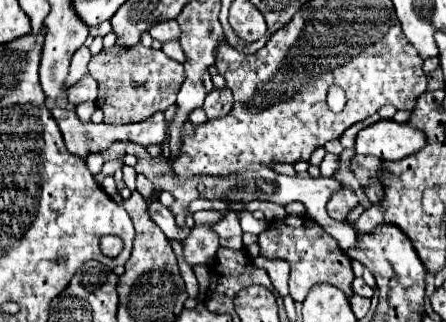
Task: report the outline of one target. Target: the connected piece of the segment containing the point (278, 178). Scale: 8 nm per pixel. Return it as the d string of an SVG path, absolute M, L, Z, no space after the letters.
M260 167L256 171L238 173L234 177L218 177L216 185L212 187L214 197L220 199L220 201L242 201L242 203L248 203L248 201L254 201L254 199L262 199L262 201L272 201L276 205L288 205L292 201L300 201L300 203L304 203L308 215L314 221L318 221L338 241L340 249L346 251L349 248L357 246L357 234L350 225L334 221L326 213L326 203L328 203L328 199L336 191L340 191L340 181L338 179L332 179L332 177L330 179L326 179L326 177L316 177L314 179L314 177L300 177L300 175L288 177L288 175L276 173L270 167Z

